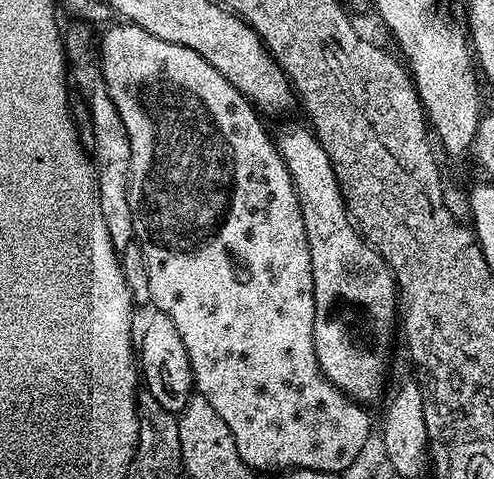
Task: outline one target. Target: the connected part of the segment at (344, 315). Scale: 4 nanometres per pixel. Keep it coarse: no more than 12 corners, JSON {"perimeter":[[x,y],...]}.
{"perimeter":[[312,129],[275,141],[301,205],[321,373],[387,394],[397,279]]}

